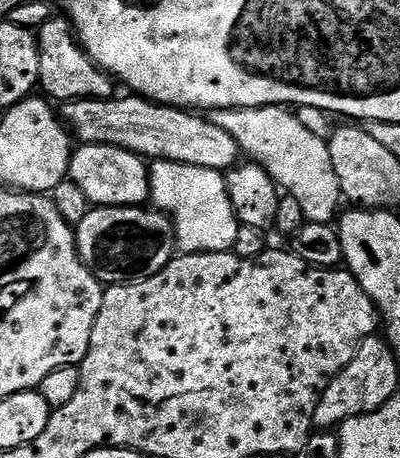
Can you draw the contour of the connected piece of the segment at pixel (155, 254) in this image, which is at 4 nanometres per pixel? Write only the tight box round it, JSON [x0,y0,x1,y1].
[75,206,177,286]

